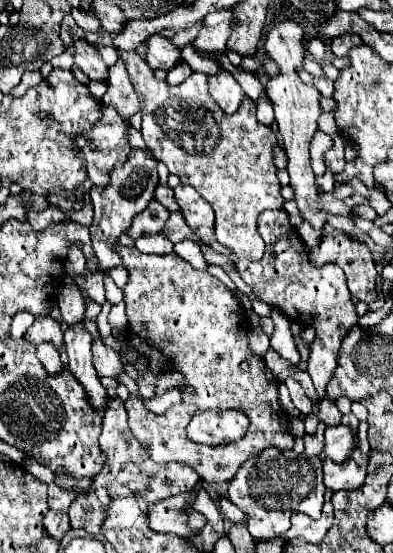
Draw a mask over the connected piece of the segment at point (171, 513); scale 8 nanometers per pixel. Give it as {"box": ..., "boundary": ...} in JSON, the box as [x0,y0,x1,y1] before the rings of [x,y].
{"box":[149,494,197,536],"boundary":[[[179,494],[173,498],[165,498],[161,502],[155,502],[149,506],[149,522],[155,532],[165,534],[177,534],[177,536],[191,536],[197,534],[189,530],[187,526],[187,514],[185,514],[185,502],[193,504],[195,494]]]}

